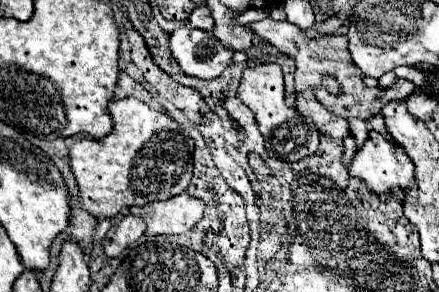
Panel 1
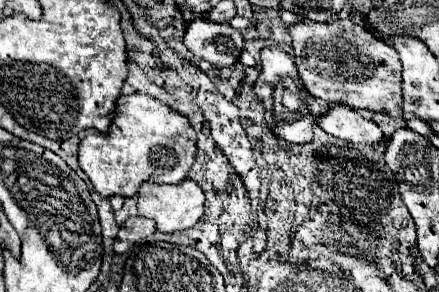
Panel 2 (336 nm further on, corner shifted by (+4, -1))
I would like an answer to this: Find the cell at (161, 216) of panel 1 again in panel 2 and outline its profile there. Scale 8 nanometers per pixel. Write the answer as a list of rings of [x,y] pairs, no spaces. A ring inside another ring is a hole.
[[[190,178],[172,186],[144,182],[140,192],[136,194],[136,200],[138,200],[138,214],[144,218],[156,220],[156,228],[160,232],[176,232],[176,230],[192,228],[204,214],[204,192]]]

